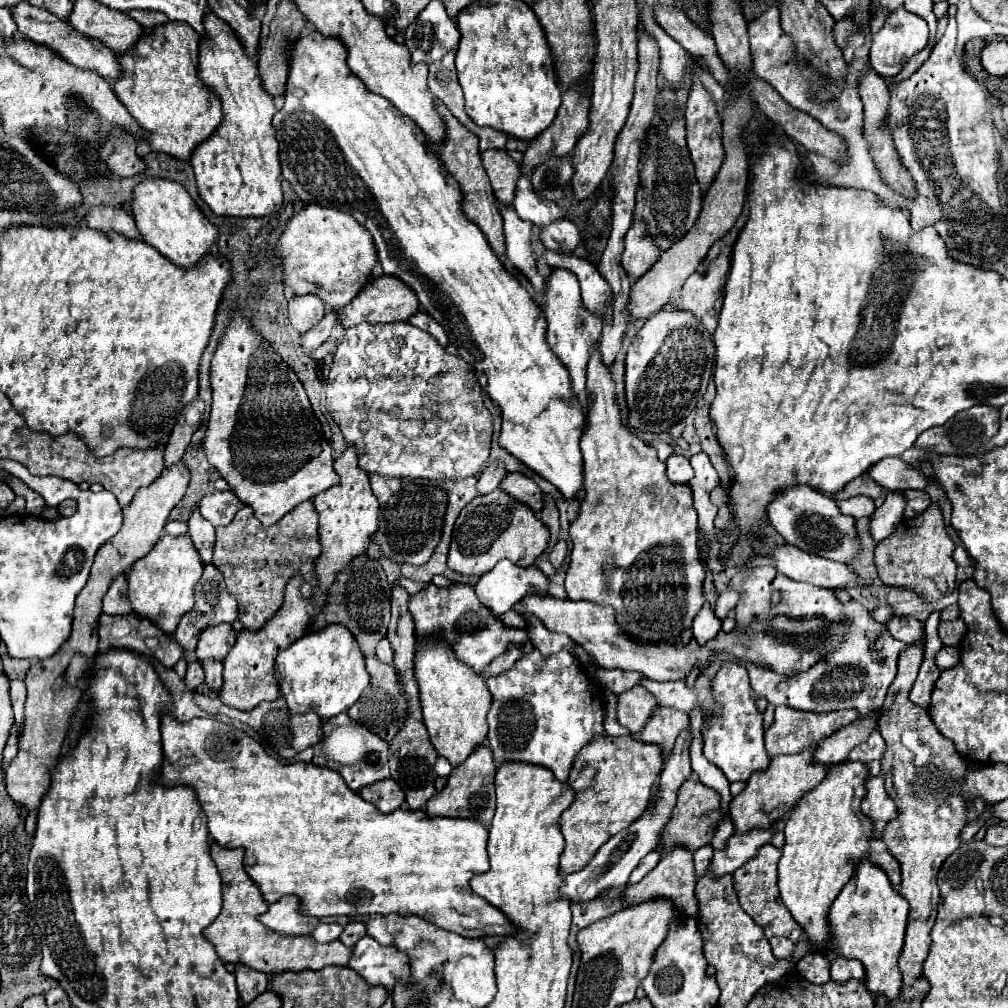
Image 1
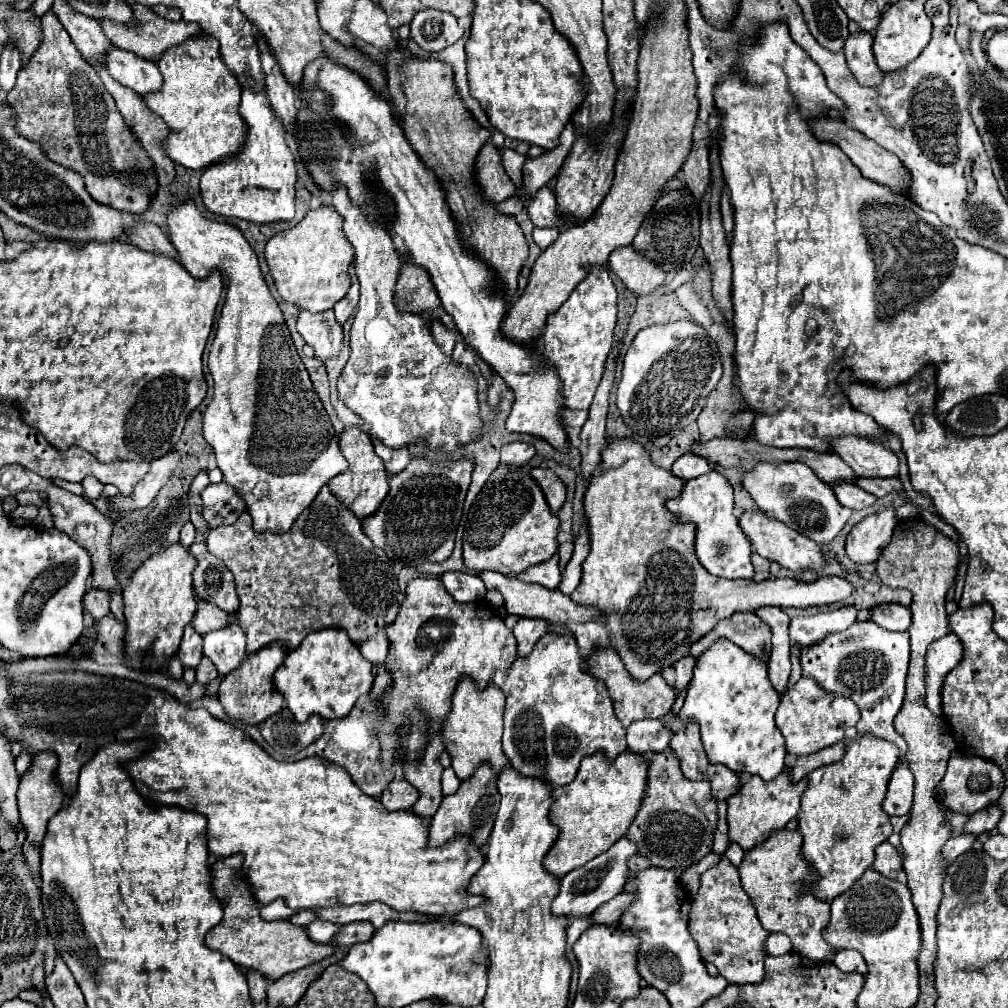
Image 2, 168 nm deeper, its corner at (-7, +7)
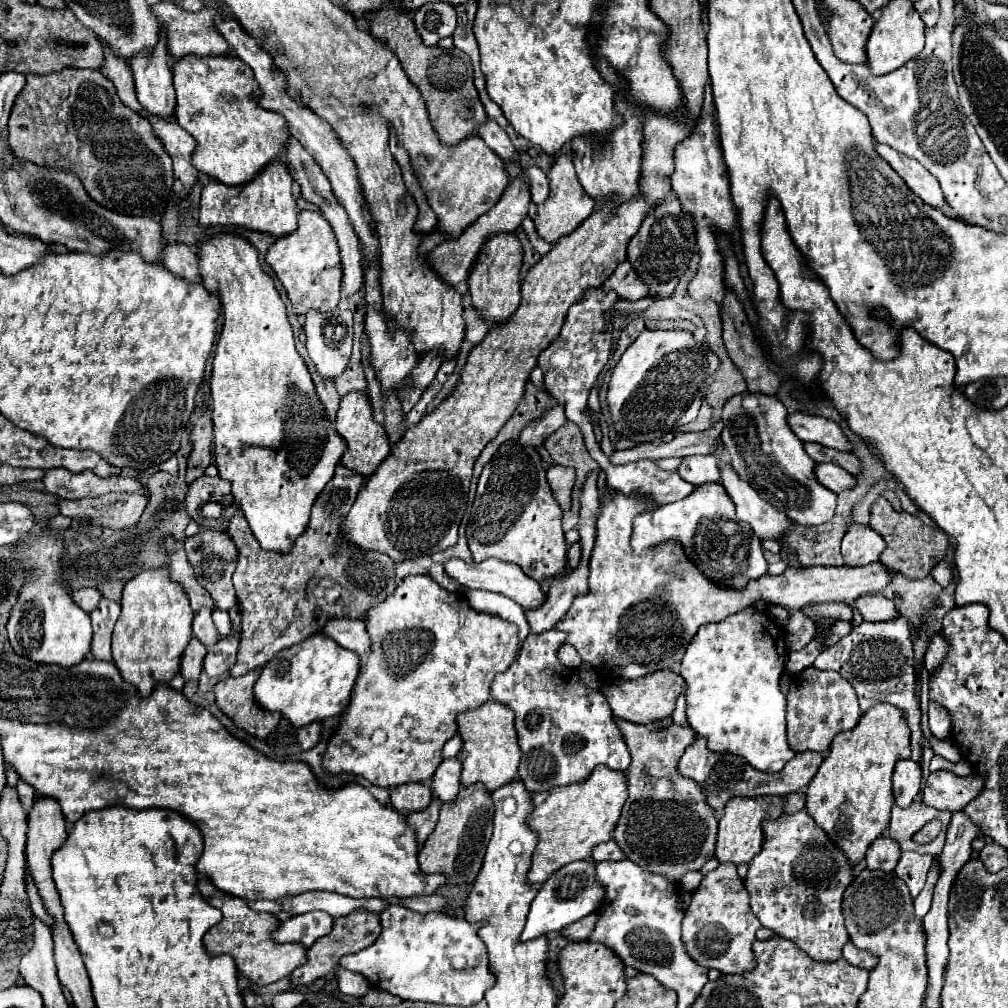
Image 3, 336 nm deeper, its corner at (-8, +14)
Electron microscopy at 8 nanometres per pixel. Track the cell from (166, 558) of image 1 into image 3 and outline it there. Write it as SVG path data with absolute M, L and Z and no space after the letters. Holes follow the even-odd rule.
M163 567L157 571L147 569L147 571L139 573L137 577L133 577L123 589L121 603L123 603L121 617L117 619L117 625L113 631L113 663L119 669L121 677L127 683L135 685L141 693L141 697L147 697L147 693L151 695L155 685L169 683L181 671L181 655L191 641L193 609L187 601L187 595L183 593L183 589L179 589L179 585L175 585L167 577L167 569L163 569Z

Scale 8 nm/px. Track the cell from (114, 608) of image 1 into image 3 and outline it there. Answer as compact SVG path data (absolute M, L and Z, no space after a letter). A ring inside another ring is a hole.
M79 589L79 591L73 591L71 593L71 599L85 611L85 613L91 613L99 599L101 599L101 593L97 589Z

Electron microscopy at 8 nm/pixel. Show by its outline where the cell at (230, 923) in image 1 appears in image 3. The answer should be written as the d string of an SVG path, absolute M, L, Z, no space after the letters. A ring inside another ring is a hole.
M199 879L197 889L209 905L217 907L223 913L223 919L205 933L205 937L203 937L205 949L209 955L221 955L221 953L231 955L235 959L239 975L243 975L245 979L249 979L257 985L269 985L269 983L275 983L275 981L291 975L293 969L297 969L305 961L307 949L303 949L303 945L287 945L287 943L279 945L279 943L271 941L271 929L275 929L275 925L277 925L277 919L271 913L253 911L247 905L247 901L219 891L217 887L211 885L209 879Z

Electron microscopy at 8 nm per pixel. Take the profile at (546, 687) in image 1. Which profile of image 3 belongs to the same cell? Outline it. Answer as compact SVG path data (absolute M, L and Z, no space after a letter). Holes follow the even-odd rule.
M559 629L529 633L519 659L507 673L495 677L491 685L491 697L515 713L515 729L523 753L519 779L531 793L581 783L597 765L625 773L631 763L629 749L617 733L607 699L583 685L577 671L561 665L557 659L559 645L565 643L565 637Z

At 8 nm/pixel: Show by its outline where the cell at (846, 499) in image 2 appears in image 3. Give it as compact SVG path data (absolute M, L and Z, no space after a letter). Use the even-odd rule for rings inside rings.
M817 463L815 477L823 487L827 487L833 493L841 493L843 489L849 489L855 485L853 475L833 463Z

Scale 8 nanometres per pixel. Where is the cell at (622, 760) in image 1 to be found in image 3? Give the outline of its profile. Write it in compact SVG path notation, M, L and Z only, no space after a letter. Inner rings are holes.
M599 767L583 785L555 787L543 795L533 795L533 811L527 817L527 825L537 831L539 843L533 853L531 869L527 873L527 883L539 887L549 875L573 861L583 861L591 857L595 843L605 843L619 821L623 803L627 801L627 781L625 773L615 773L613 769Z

